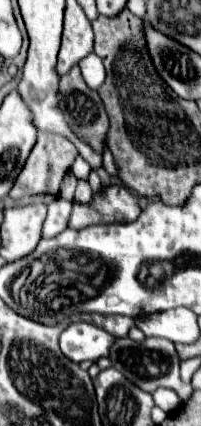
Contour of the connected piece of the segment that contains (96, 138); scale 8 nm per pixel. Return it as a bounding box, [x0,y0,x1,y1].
[59,66,109,154]

